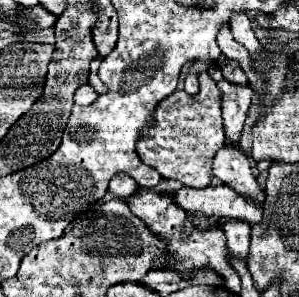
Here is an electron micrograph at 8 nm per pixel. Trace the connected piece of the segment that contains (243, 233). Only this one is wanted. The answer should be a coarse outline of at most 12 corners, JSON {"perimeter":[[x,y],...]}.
{"perimeter":[[228,219],[222,225],[228,253],[246,259],[250,225]]}

